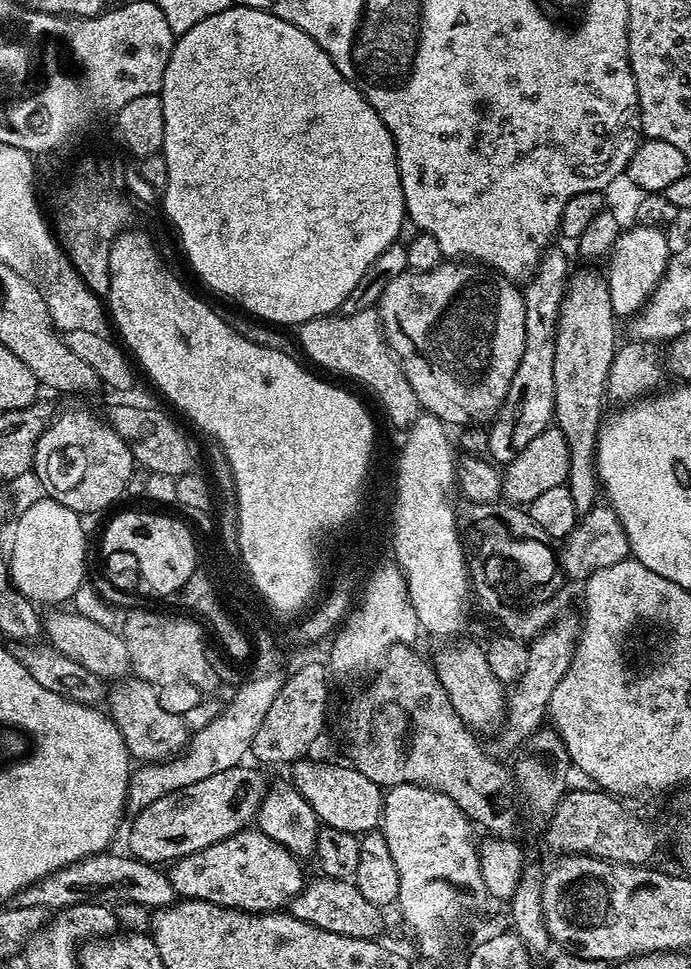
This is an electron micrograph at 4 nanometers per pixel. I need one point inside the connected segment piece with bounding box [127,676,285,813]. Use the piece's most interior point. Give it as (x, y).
(219, 745)

